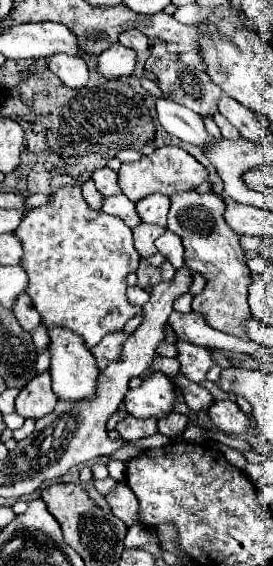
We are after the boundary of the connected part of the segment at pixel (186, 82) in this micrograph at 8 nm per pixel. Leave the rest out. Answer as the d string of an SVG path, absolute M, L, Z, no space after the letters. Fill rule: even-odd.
M153 39L151 41L151 53L149 53L147 61L145 61L145 69L157 75L159 85L169 95L169 99L189 107L191 111L195 111L201 117L213 115L217 111L217 99L223 95L223 91L211 81L211 77L205 71L197 71L197 69L185 65L179 59L177 53L171 53L163 39Z

